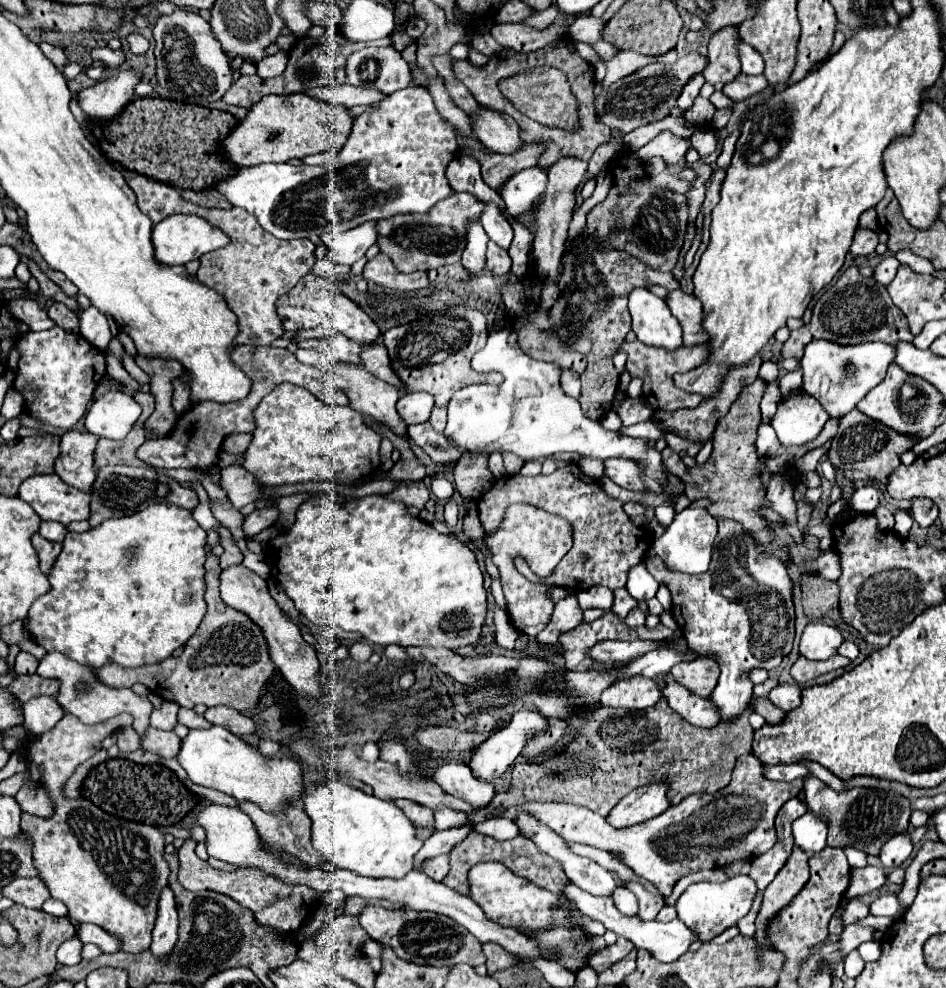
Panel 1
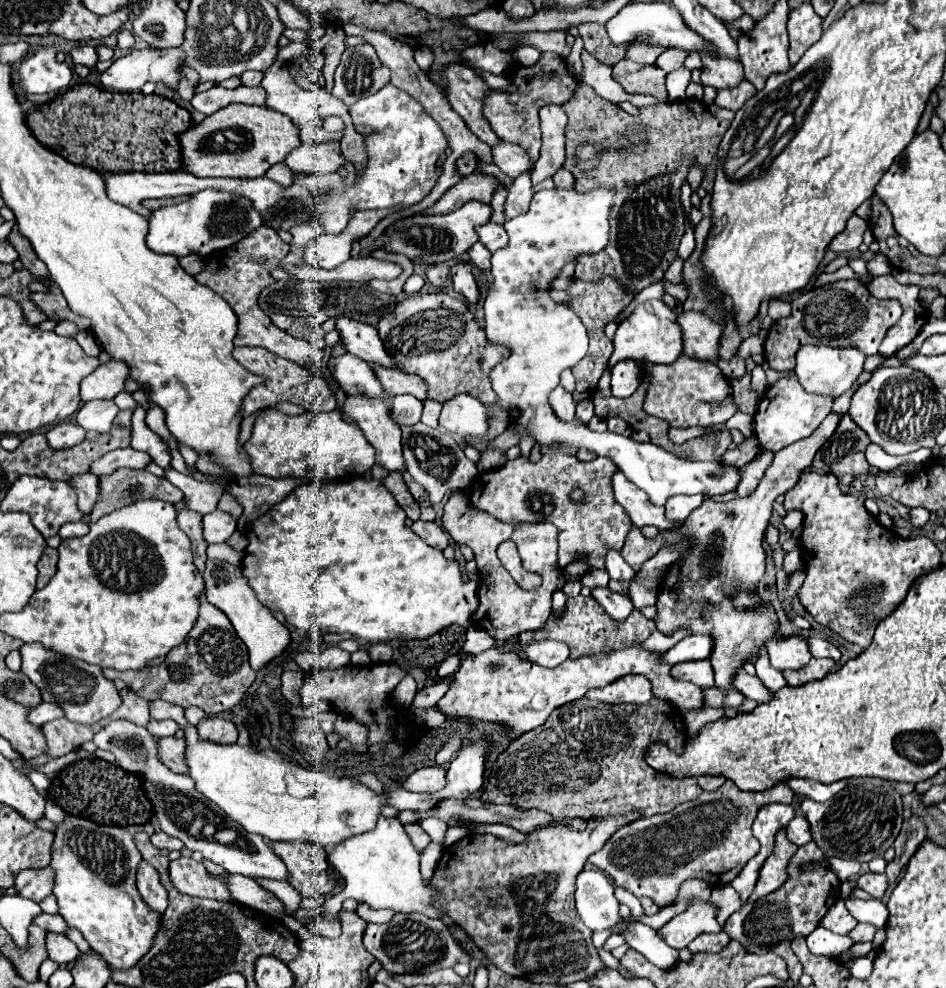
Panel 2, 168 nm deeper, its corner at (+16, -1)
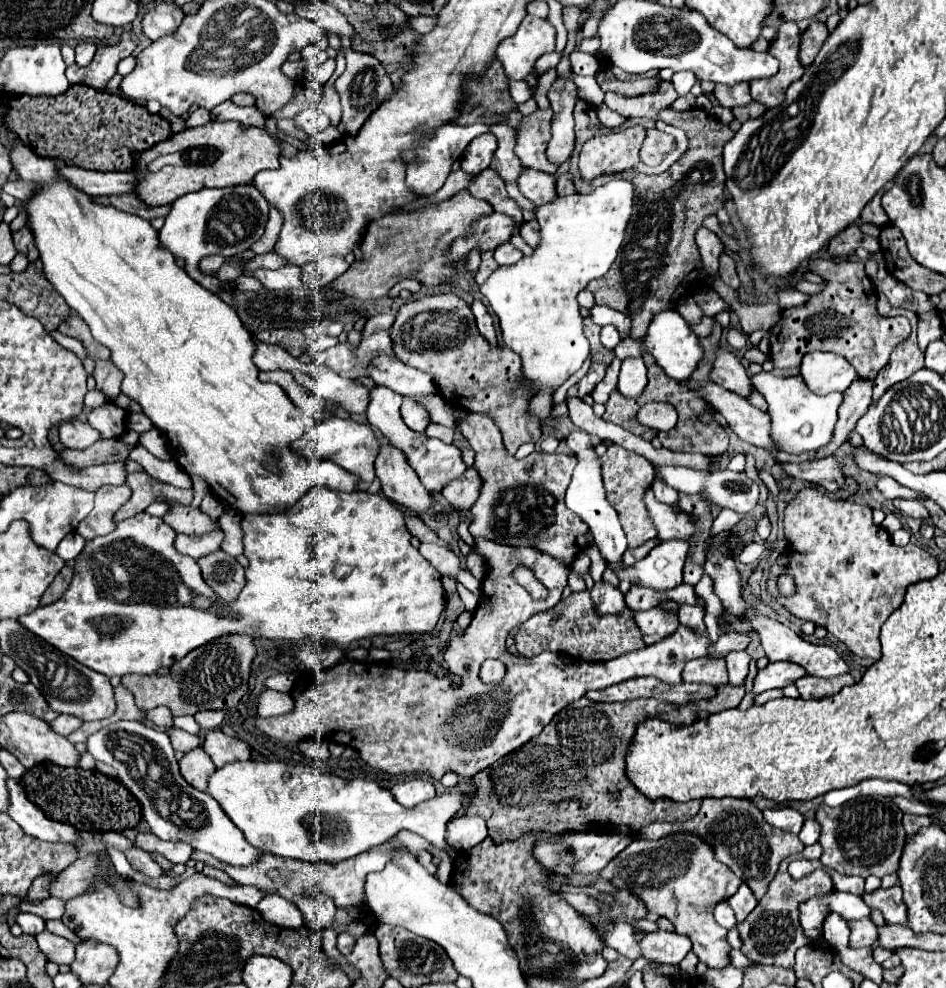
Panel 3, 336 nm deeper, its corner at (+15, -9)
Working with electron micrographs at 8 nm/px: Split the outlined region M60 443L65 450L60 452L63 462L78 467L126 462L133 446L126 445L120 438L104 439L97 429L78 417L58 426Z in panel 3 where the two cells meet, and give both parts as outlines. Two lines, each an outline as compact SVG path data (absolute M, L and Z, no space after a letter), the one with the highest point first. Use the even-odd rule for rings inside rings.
M78 417L63 422L58 427L58 439L66 449L85 449L102 438L97 429Z
M111 438L95 441L85 449L66 449L60 452L63 462L78 467L89 467L90 465L107 464L115 462L126 462L133 446L126 445L120 438Z

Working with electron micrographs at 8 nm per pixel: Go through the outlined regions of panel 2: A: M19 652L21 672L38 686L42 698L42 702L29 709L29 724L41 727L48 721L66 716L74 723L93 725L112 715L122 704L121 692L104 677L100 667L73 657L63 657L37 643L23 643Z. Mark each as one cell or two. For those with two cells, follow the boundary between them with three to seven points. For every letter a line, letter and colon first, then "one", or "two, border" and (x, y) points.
A: two, border (42, 702), (57, 704), (65, 715)

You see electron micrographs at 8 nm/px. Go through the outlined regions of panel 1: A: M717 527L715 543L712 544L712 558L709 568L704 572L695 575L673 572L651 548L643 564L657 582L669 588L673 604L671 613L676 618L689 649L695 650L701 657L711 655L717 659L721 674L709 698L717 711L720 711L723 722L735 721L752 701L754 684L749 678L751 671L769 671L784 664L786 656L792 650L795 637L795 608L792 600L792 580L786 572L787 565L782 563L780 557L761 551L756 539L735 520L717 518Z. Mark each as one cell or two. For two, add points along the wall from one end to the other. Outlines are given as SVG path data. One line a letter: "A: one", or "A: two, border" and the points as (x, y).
A: one

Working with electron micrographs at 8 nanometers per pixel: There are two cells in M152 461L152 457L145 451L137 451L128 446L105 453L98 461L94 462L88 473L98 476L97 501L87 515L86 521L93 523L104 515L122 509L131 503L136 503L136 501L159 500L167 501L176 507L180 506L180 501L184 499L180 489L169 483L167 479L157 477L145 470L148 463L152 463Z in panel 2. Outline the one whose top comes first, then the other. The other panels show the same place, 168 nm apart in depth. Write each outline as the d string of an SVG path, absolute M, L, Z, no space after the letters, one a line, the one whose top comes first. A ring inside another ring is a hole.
M128 446L105 453L104 456L92 464L88 473L101 476L114 473L120 468L145 470L148 463L152 463L152 461L152 457L145 451L137 451Z
M120 468L109 475L98 476L98 492L97 501L93 505L90 513L86 517L86 521L93 523L108 515L117 509L122 509L131 503L143 500L159 500L167 501L176 507L181 505L184 495L175 485L169 483L167 479L157 477L146 470L134 470L128 468Z

